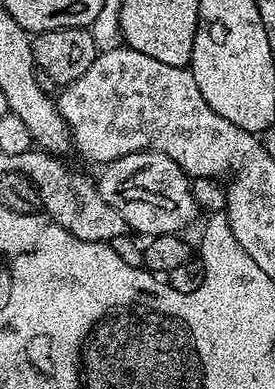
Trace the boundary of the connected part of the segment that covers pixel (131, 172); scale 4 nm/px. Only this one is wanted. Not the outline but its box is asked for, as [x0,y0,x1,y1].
[98,153,198,237]

